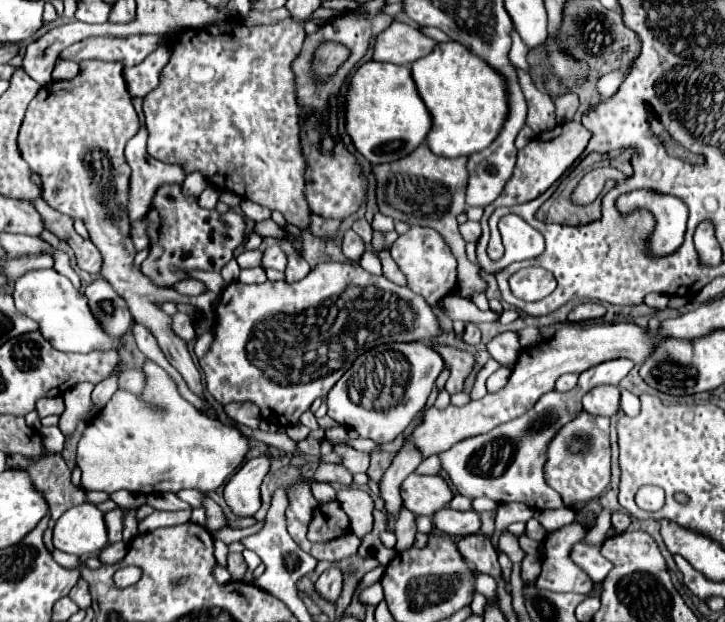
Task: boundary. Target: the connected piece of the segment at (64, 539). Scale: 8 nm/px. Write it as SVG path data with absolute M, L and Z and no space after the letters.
M83 503L65 511L53 527L53 545L77 557L103 549L107 545L103 511L93 503Z

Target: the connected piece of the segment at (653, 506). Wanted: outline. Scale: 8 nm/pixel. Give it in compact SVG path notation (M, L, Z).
M645 485L635 495L637 505L646 511L656 511L665 503L665 493L657 486Z

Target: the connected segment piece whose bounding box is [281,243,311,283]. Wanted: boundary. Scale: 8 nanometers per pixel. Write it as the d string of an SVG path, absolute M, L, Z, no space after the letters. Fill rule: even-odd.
M281 243L281 249L287 253L285 281L287 281L287 283L293 283L293 281L303 279L303 277L311 271L311 267L307 265L307 261L305 261L295 249L291 249L291 245L287 245L287 243Z

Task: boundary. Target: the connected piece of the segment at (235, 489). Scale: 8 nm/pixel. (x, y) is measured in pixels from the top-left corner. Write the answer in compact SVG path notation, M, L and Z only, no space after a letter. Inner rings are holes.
M261 455L243 463L243 467L225 485L225 501L237 517L255 517L261 507L259 487L269 473L271 461Z

